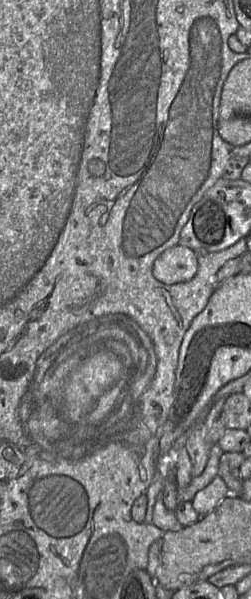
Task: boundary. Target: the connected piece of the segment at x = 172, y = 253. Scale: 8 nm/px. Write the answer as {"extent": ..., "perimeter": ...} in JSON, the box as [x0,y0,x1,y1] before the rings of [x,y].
{"extent":[153,244,198,284],"perimeter":[[[181,244],[165,250],[154,262],[153,275],[164,284],[191,280],[198,270],[198,254]]]}

